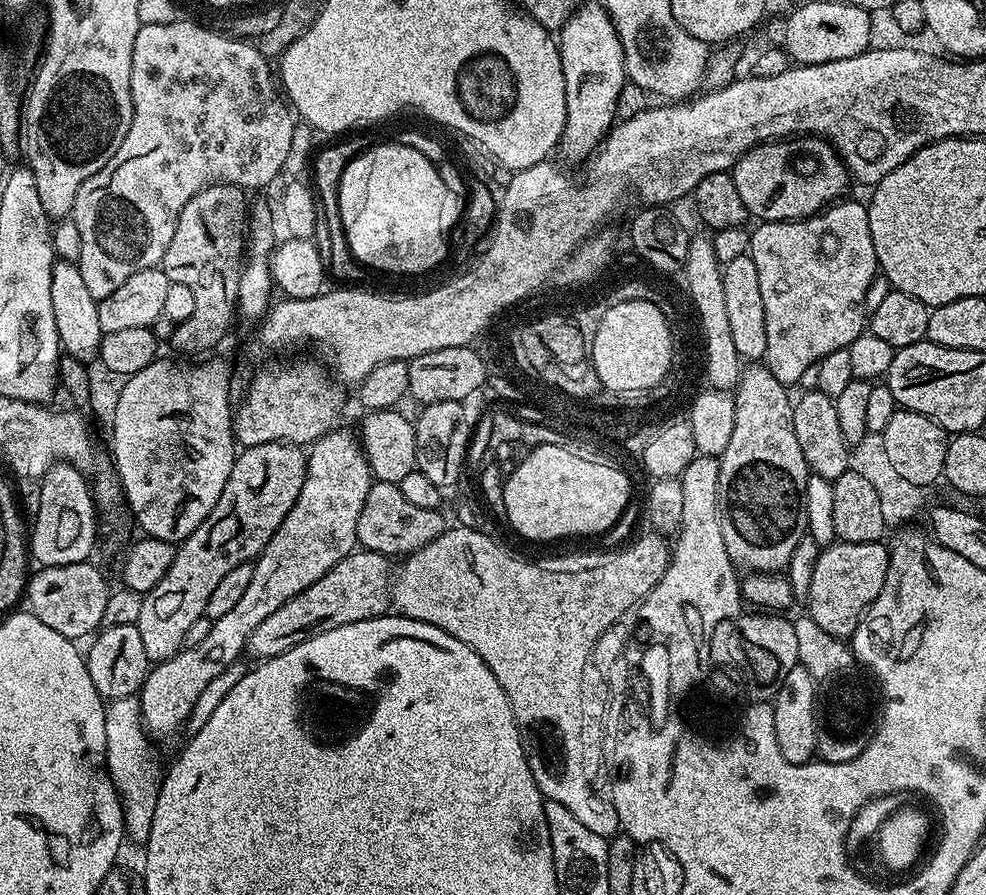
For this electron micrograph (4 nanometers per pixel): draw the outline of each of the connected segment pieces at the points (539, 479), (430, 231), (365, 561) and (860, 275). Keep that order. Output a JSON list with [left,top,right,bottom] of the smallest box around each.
[[503,442,628,540],[340,142,462,269],[246,550,393,661],[750,199,878,386]]

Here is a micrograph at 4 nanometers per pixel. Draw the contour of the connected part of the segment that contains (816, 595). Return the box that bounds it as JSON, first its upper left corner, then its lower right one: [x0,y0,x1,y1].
[806,542,888,638]

